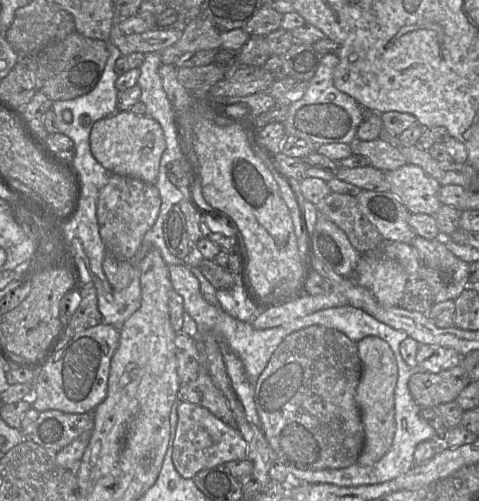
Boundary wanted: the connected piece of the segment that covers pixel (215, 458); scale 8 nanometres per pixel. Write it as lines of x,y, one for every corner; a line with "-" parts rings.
181,401
177,408
178,423
172,460
177,472
192,479
199,471
247,458
247,442
236,427
231,427
214,416
208,409

